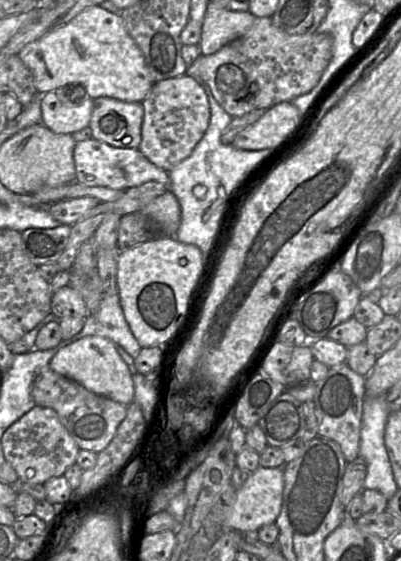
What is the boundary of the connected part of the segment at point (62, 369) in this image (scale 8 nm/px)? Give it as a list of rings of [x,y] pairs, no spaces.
[[[87,336],[60,348],[49,363],[50,368],[71,379],[91,392],[108,397],[115,402],[129,406],[134,402],[135,388],[128,365],[110,339],[101,336]]]

